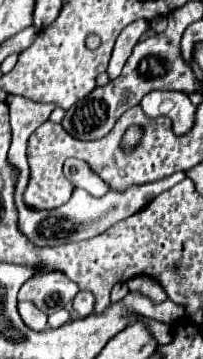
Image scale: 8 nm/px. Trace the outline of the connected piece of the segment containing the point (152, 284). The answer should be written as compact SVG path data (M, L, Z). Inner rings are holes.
M145 275L133 277L131 281L127 281L127 287L131 293L141 293L149 297L153 303L161 303L161 298L168 298L161 285L155 279L145 277Z

